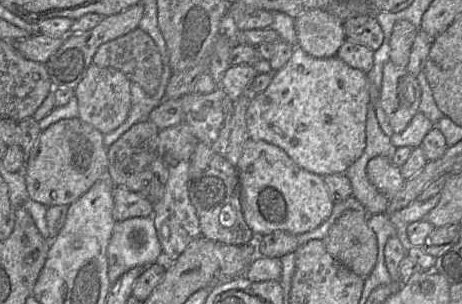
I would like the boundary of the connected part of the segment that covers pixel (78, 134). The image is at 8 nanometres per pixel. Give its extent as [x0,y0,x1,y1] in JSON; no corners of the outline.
[23,118,108,207]

